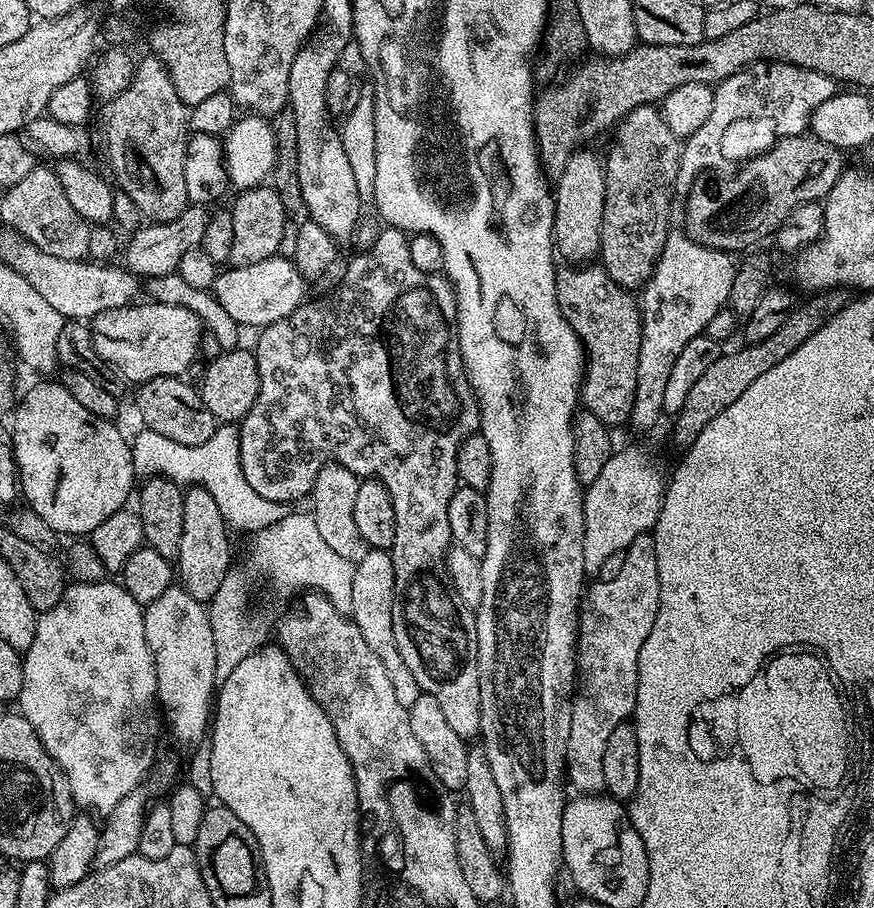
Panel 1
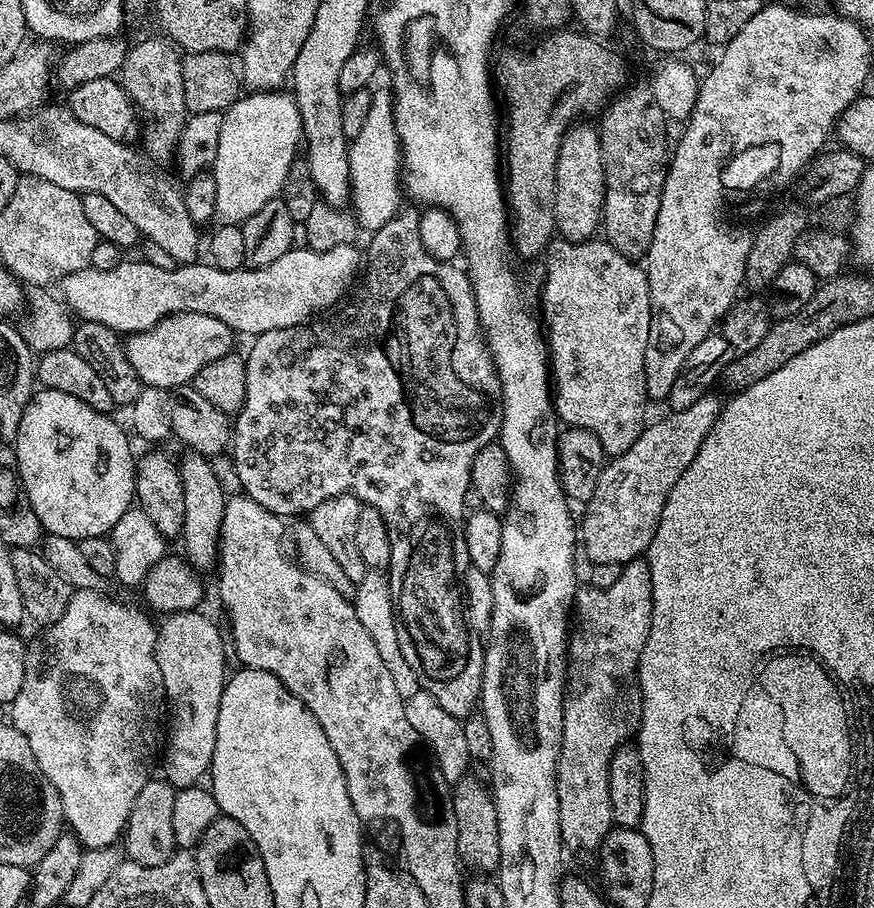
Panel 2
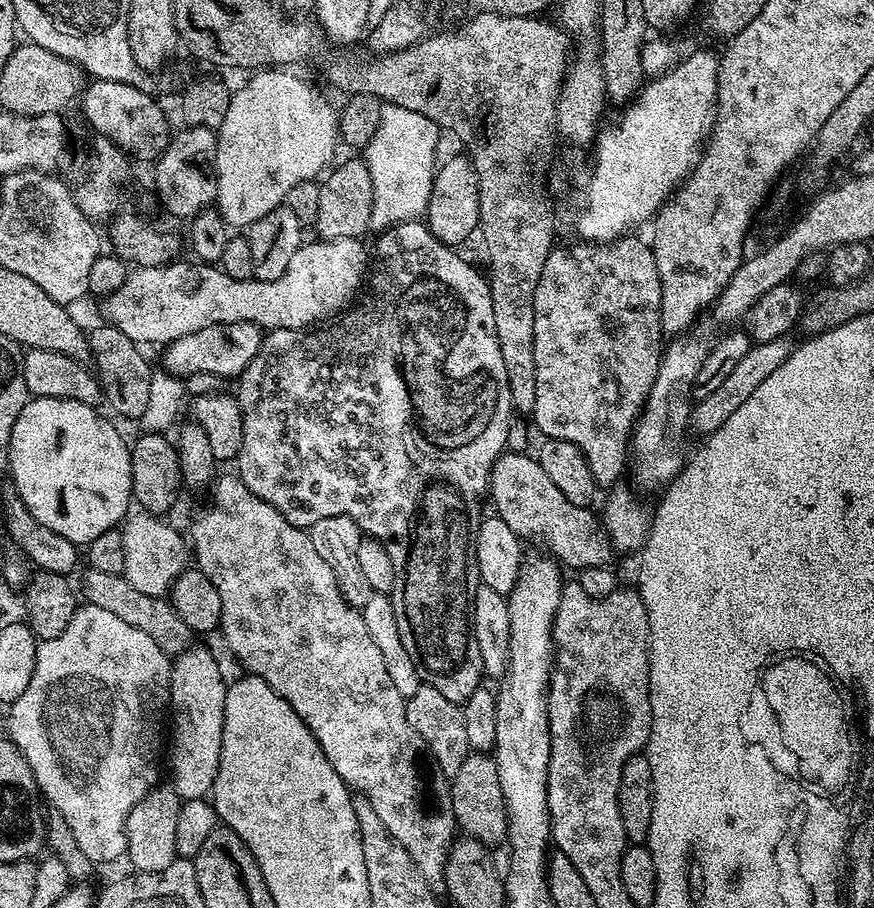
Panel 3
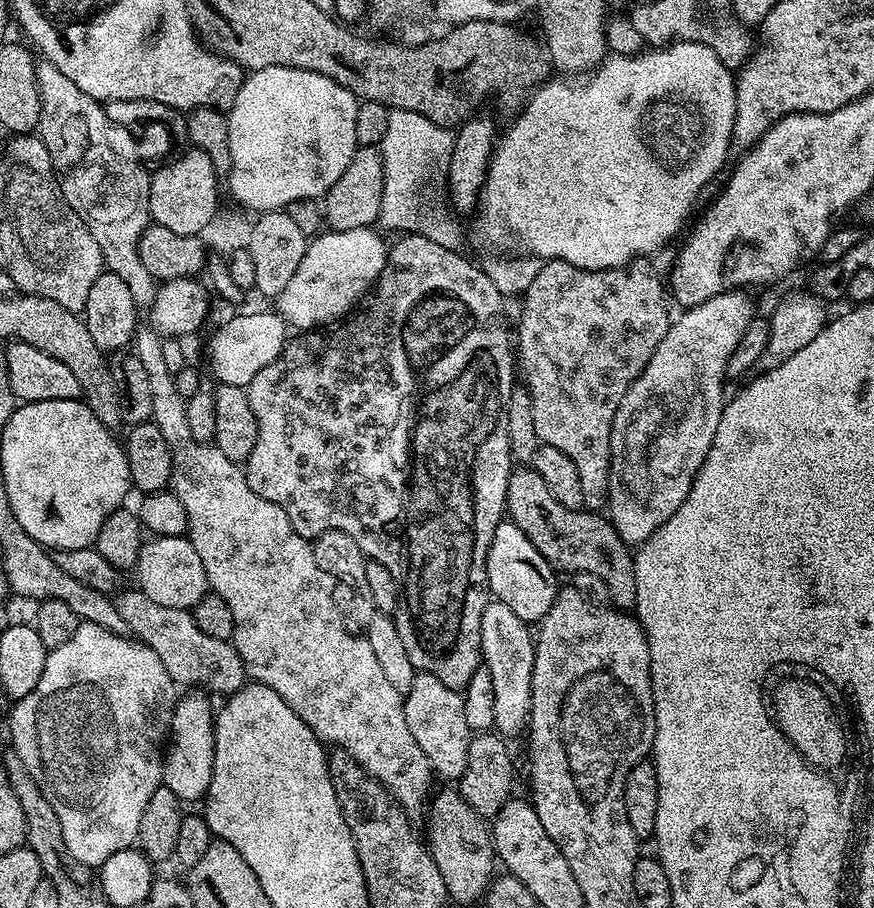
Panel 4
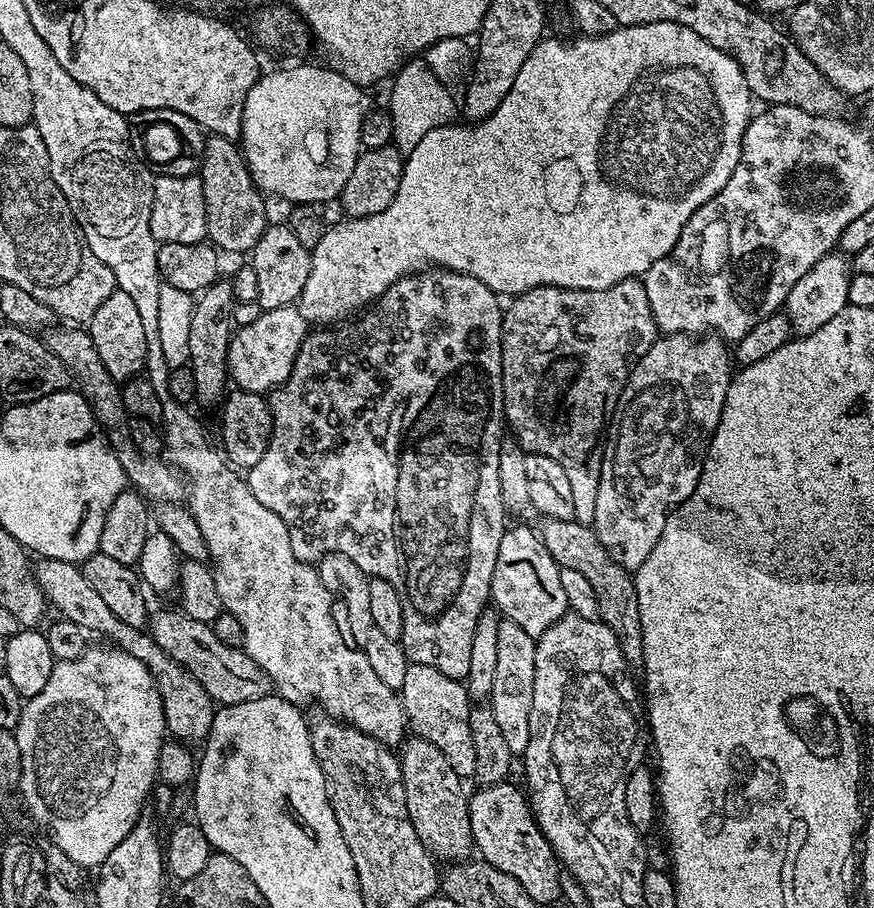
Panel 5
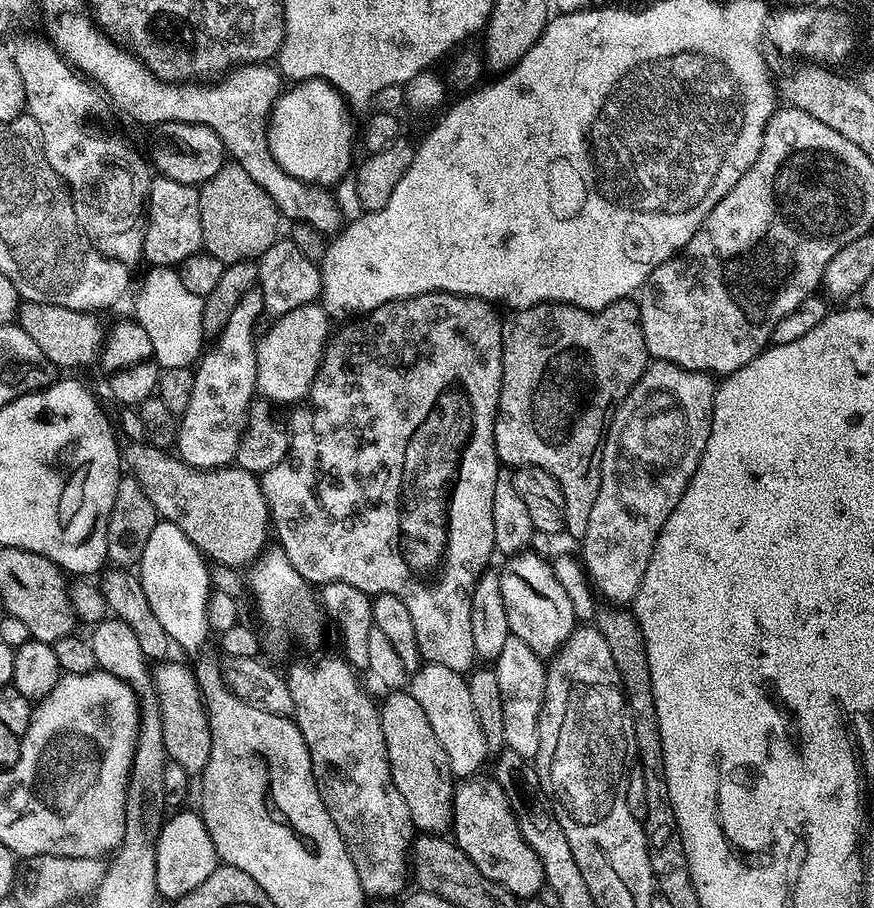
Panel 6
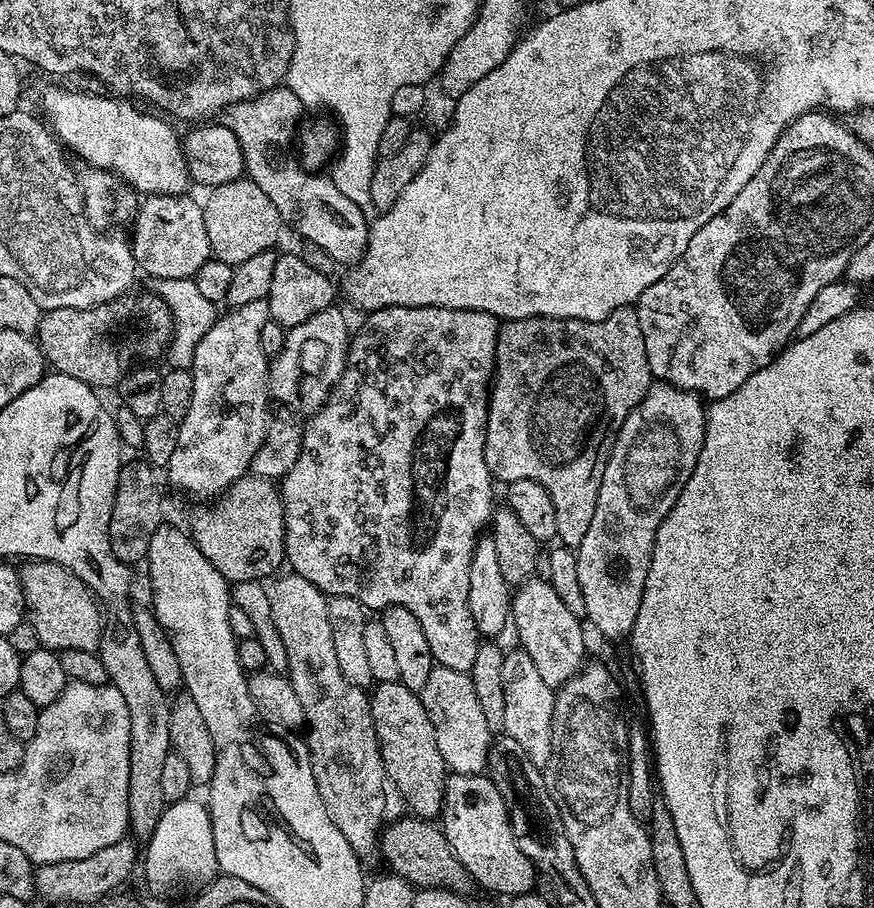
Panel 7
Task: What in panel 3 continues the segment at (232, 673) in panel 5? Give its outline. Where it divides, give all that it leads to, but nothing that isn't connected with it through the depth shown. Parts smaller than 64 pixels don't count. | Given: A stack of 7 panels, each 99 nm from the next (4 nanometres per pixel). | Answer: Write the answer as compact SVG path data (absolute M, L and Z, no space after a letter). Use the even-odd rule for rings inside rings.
M85 567L83 571L83 599L87 603L99 606L101 610L107 610L108 613L122 618L122 622L126 622L129 626L134 626L136 629L150 634L150 638L154 638L154 642L158 642L158 646L162 646L162 650L169 658L179 656L185 648L193 643L193 632L188 629L186 622L182 622L182 618L178 618L178 614L165 597L141 594L140 591L134 590L134 586L130 586L130 582L126 582L123 575L106 574L102 570L94 570L89 567Z

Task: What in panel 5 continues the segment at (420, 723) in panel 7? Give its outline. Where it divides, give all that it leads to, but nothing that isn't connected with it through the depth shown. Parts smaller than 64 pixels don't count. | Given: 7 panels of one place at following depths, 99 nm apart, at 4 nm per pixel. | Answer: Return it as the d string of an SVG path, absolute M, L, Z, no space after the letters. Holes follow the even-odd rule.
M409 735L399 749L398 755L406 794L406 810L410 814L410 822L414 822L414 834L418 834L422 846L426 846L437 861L467 861L473 855L474 845L470 828L470 810L468 809L469 793L464 792L465 781L458 774L454 774L454 770L450 770L450 762L446 762L442 750L438 750L436 746L423 740L421 736Z

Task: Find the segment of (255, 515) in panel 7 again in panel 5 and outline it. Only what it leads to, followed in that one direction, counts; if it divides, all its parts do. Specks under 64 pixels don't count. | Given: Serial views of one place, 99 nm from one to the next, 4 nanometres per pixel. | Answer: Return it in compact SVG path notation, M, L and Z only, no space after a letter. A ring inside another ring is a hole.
M53 326L43 333L42 339L44 345L54 354L54 358L58 358L62 366L66 366L75 387L90 406L98 426L104 431L109 446L114 450L114 458L118 458L118 466L122 466L125 481L141 496L157 505L181 503L186 496L186 481L183 472L157 456L144 456L142 450L138 450L130 434L128 425L130 417L122 402L121 385L106 370L98 354L98 346L94 346L91 334L80 326Z

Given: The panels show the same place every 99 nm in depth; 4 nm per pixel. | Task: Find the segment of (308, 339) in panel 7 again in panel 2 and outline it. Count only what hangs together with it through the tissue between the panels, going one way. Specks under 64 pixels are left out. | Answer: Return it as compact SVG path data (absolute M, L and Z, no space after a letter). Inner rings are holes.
M179 312L165 320L159 320L157 324L150 326L150 330L131 333L124 340L124 349L141 385L175 390L191 385L194 374L198 374L202 366L229 355L233 351L232 339L233 330L226 326L226 322L210 318L210 314Z

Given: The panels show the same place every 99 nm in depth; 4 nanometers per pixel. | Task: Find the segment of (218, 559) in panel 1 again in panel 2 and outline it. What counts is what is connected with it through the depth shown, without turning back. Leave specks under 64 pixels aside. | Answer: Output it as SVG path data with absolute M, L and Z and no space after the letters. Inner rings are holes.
M191 450L179 457L182 494L184 496L186 519L182 522L179 539L184 540L183 555L189 564L197 570L211 569L220 555L220 531L222 514L226 514L228 496L216 474L216 467L209 457Z

